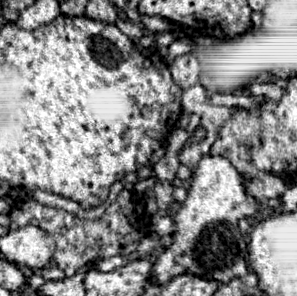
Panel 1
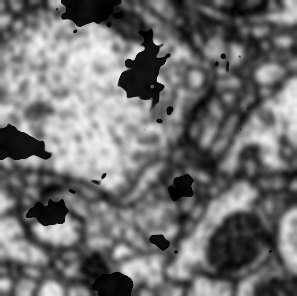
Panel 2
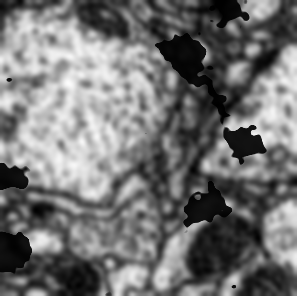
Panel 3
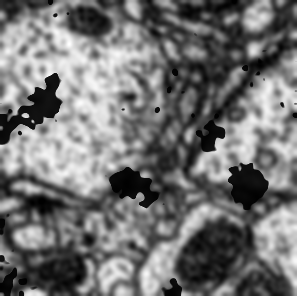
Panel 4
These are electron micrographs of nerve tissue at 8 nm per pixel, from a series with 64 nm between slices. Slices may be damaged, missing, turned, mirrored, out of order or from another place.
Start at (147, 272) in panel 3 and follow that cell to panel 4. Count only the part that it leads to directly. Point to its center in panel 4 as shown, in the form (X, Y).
(118, 268)

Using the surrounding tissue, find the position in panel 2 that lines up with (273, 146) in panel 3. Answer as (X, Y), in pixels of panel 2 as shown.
(283, 149)

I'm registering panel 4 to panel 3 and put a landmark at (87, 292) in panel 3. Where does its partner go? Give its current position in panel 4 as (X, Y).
(79, 286)

